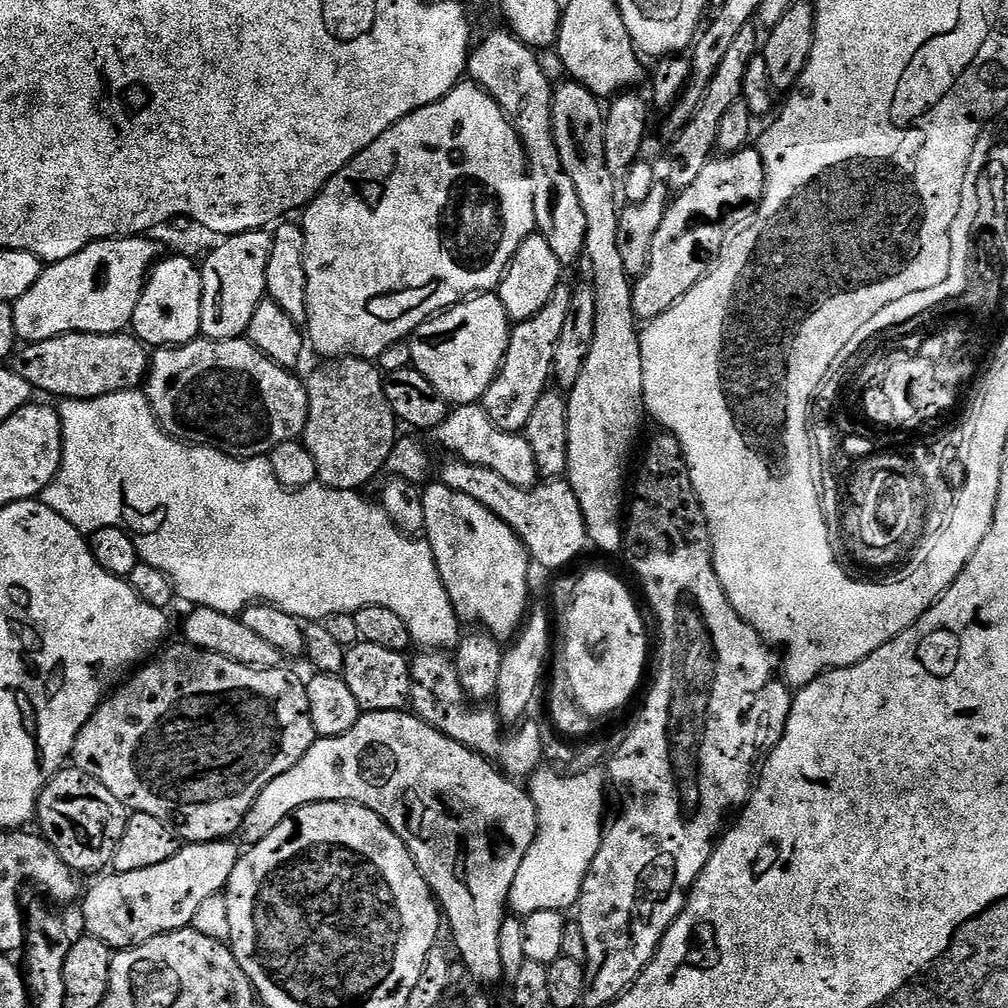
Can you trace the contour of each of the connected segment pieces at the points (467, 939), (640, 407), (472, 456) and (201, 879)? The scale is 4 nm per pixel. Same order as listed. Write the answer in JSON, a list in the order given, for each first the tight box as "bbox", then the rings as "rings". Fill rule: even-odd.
[{"bbox":[242,711,538,984],"rings":[[[411,711],[364,712],[360,721],[354,726],[354,730],[346,730],[346,734],[341,736],[326,736],[317,739],[316,743],[310,746],[310,750],[306,750],[306,754],[302,754],[302,758],[298,758],[298,762],[294,766],[290,766],[290,770],[286,770],[286,774],[278,774],[278,778],[274,778],[274,782],[270,782],[270,786],[266,786],[266,790],[262,790],[262,794],[258,794],[254,806],[250,806],[244,819],[242,837],[244,836],[245,845],[248,846],[262,842],[262,838],[266,838],[266,834],[270,834],[270,830],[274,830],[287,816],[297,812],[302,805],[319,804],[321,800],[342,800],[374,810],[374,814],[378,814],[384,819],[394,830],[394,834],[398,834],[398,838],[402,838],[402,842],[415,858],[416,865],[431,886],[432,895],[436,897],[436,902],[440,905],[443,919],[452,927],[452,944],[460,951],[460,960],[468,967],[469,974],[484,984],[496,984],[506,976],[502,966],[502,953],[498,950],[498,934],[502,934],[502,922],[508,908],[510,886],[514,886],[514,878],[518,875],[518,868],[522,866],[522,858],[526,858],[538,830],[538,814],[529,789],[527,787],[519,788],[516,784],[519,783],[515,779],[505,776],[491,760],[486,759],[485,756],[479,756],[474,750],[462,746],[462,742],[456,742],[454,738],[439,732],[434,726],[427,724],[425,720],[421,720]]]},{"bbox":[552,82,646,553],"rings":[[[567,82],[555,89],[552,93],[552,117],[554,118],[554,142],[558,146],[558,158],[562,158],[562,170],[570,174],[570,182],[574,182],[574,190],[578,190],[578,202],[582,202],[582,214],[586,214],[586,242],[584,243],[584,256],[588,264],[592,267],[592,277],[590,283],[594,290],[594,340],[590,342],[590,354],[586,354],[586,362],[582,366],[582,374],[578,374],[578,382],[567,393],[568,401],[568,471],[566,479],[569,486],[574,490],[578,498],[578,506],[584,515],[584,521],[588,527],[588,538],[593,545],[597,544],[604,552],[619,553],[624,547],[624,534],[622,531],[622,513],[626,508],[626,484],[624,488],[624,475],[628,472],[628,459],[632,456],[632,447],[636,444],[636,439],[640,436],[640,427],[646,421],[646,409],[644,406],[644,383],[642,382],[642,350],[640,349],[640,332],[638,331],[638,321],[632,310],[632,286],[633,281],[626,274],[626,266],[622,266],[622,258],[618,258],[616,249],[616,223],[620,217],[620,208],[616,204],[618,200],[618,184],[610,174],[606,166],[606,142],[604,141],[604,114],[605,109],[601,101],[595,96],[589,88],[584,87],[579,82]]]},{"bbox":[434,404,538,488],"rings":[[[461,404],[449,411],[448,417],[436,429],[434,436],[442,447],[457,460],[465,460],[474,466],[486,466],[486,470],[494,470],[494,474],[502,474],[510,486],[530,488],[537,483],[538,473],[534,454],[530,451],[530,442],[519,432],[498,430],[490,418],[486,418],[486,410],[480,404]]]},{"bbox":[82,839,242,950],"rings":[[[231,839],[211,840],[205,844],[185,843],[174,854],[174,858],[166,858],[166,862],[158,862],[158,866],[146,866],[146,870],[130,870],[129,872],[113,871],[112,876],[104,874],[92,889],[82,896],[84,904],[84,929],[87,935],[106,942],[113,950],[133,948],[144,944],[150,938],[161,936],[167,932],[177,932],[179,928],[187,928],[198,914],[198,906],[206,902],[206,898],[219,896],[227,889],[230,874],[234,874],[234,866],[239,862],[242,852],[232,845]]]}]

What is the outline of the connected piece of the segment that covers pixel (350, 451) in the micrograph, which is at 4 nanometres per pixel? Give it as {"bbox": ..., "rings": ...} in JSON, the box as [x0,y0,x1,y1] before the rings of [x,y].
{"bbox":[302,356,398,492],"rings":[[[341,356],[321,364],[306,380],[308,417],[302,443],[314,457],[319,483],[355,492],[385,471],[398,439],[398,421],[390,402],[386,402],[384,376],[373,361]]]}

